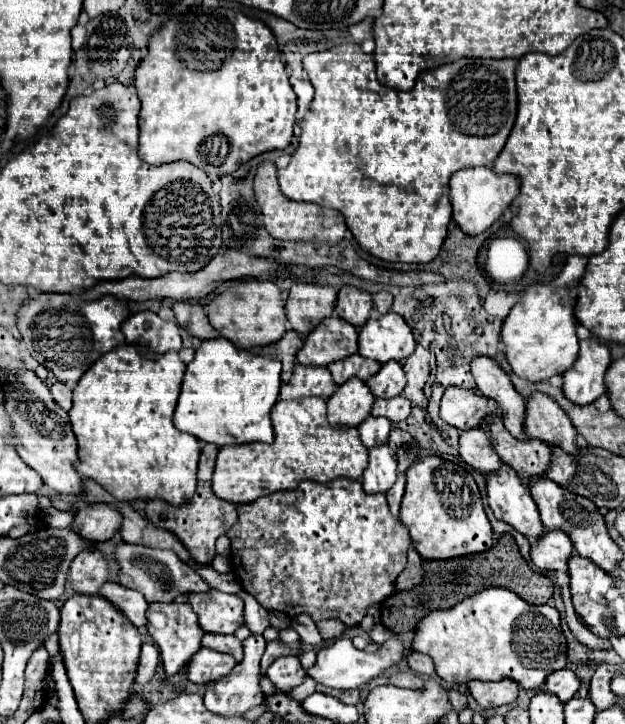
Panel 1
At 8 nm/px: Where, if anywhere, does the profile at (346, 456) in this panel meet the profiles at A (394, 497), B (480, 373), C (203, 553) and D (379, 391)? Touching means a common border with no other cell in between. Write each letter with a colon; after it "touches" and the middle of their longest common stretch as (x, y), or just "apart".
A: apart
B: apart
C: touches (211, 483)
D: apart

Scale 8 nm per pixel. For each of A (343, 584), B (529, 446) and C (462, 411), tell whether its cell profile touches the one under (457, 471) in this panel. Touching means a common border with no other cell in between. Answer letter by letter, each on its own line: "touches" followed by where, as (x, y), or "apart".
A: touches (407, 529)
B: apart
C: apart

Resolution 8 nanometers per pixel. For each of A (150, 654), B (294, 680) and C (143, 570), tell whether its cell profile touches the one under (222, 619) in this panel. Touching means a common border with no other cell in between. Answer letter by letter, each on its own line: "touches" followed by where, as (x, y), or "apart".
A: apart
B: apart
C: touches (199, 592)

